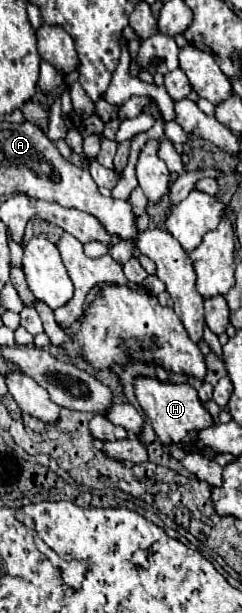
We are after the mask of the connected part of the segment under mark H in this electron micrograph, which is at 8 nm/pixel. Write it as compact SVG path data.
M140 377L136 379L136 399L144 413L148 415L158 439L168 445L168 441L192 441L196 437L196 429L204 429L204 425L214 425L212 415L200 403L196 389L190 385L170 385L160 383L156 379Z

